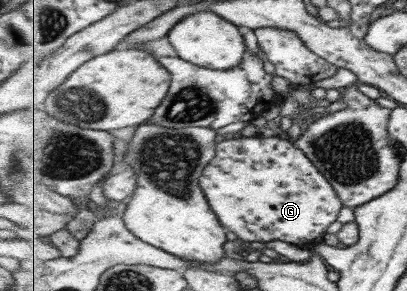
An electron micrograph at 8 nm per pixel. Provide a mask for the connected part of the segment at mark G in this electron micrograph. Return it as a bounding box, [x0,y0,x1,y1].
[200,135,343,248]

